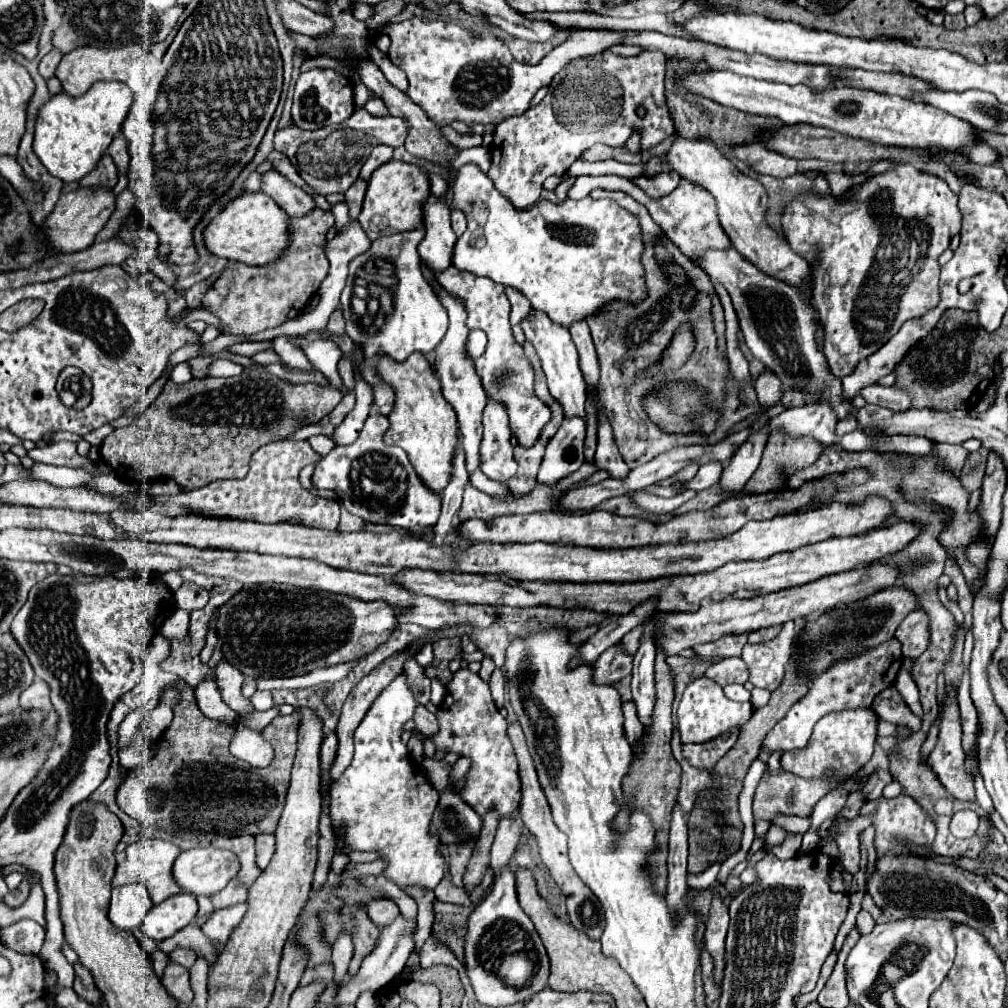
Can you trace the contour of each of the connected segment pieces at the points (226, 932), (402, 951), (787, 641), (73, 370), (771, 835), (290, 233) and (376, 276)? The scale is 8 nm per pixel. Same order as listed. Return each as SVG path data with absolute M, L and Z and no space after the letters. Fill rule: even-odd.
M233 905L233 907L223 907L217 909L201 927L205 935L213 935L213 941L221 943L221 947L227 943L231 931L239 925L239 921L243 919L243 913L247 911L247 905Z
M399 915L393 923L385 925L381 929L379 941L375 941L375 949L363 959L359 971L351 977L349 983L339 985L335 995L333 995L333 1005L341 1007L341 1005L355 1005L355 1001L359 999L359 995L363 991L379 991L381 987L385 987L395 975L399 975L405 967L407 957L411 955L411 951L415 949L415 931L417 931L417 919L407 919L403 915Z
M783 623L781 633L765 643L745 643L741 659L749 669L749 681L755 687L775 691L783 679L785 663L791 655L795 623Z
M68 366L64 368L59 374L59 377L57 379L57 382L55 385L56 390L58 392L61 392L63 390L63 385L65 380L73 375L81 376L83 375L83 372L80 369L73 366Z
M771 824L766 834L766 844L779 845L783 843L787 831L779 825Z
M311 209L303 217L289 217L287 223L287 249L271 263L263 267L243 265L233 261L221 277L209 287L199 309L205 309L221 319L223 335L257 335L265 329L283 325L285 321L303 313L311 293L315 293L321 281L327 277L329 261L325 257L327 231L335 219L331 211Z
M403 231L375 239L371 247L349 265L347 285L341 293L347 335L361 345L365 359L375 359L375 349L395 361L405 361L413 351L429 353L447 331L447 311L421 271L417 247L425 231Z

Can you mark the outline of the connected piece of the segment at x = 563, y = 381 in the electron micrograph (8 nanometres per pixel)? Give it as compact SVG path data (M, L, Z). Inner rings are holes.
M531 309L521 319L521 327L523 327L527 341L533 343L533 347L541 359L541 367L543 367L545 377L547 377L549 393L561 403L565 417L579 415L585 419L585 399L587 399L585 381L583 381L583 371L579 369L579 353L575 349L575 343L571 341L569 329L563 325L555 325L545 313L539 313L535 309Z

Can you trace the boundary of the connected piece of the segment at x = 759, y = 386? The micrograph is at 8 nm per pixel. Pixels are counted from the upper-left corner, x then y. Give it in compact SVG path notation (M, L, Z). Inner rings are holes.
M769 371L759 375L759 379L755 381L755 391L757 391L757 397L763 407L775 405L779 401L779 387L781 387L781 381L775 375L771 375Z

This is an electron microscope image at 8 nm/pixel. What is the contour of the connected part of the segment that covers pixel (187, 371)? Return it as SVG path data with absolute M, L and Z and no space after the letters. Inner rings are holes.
M179 363L173 367L171 371L171 379L175 383L187 383L187 381L193 381L193 373L191 373L191 365L189 363Z

